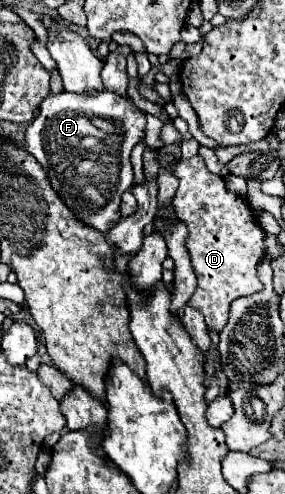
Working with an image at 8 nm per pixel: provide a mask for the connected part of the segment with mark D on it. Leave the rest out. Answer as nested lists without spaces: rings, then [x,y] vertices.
[[[199,156],[179,160],[175,164],[175,174],[179,178],[179,188],[173,204],[179,220],[189,228],[187,248],[199,282],[189,304],[203,312],[207,328],[221,332],[229,316],[229,304],[239,296],[263,288],[257,278],[257,264],[265,254],[263,230],[257,226],[245,198],[231,194],[225,188],[223,178],[211,174]]]

